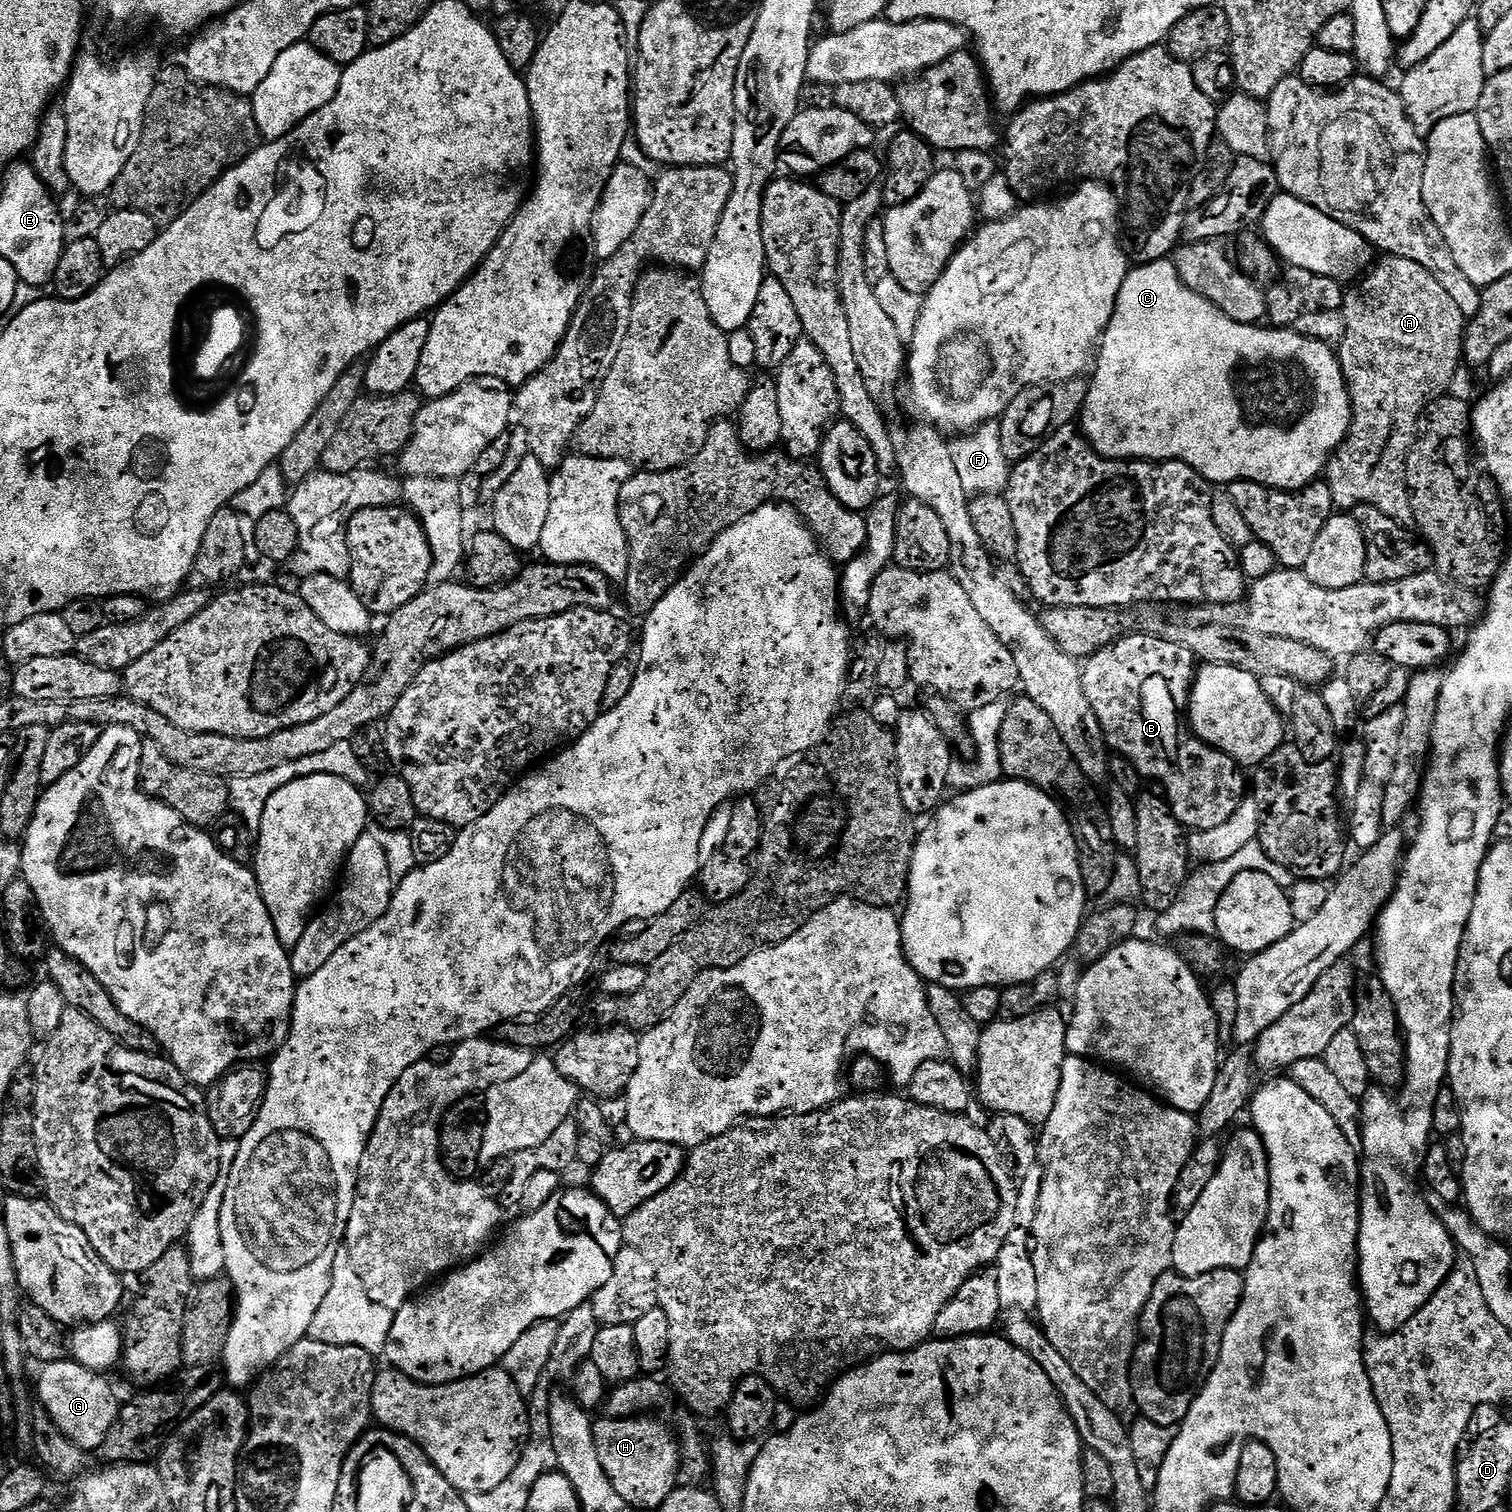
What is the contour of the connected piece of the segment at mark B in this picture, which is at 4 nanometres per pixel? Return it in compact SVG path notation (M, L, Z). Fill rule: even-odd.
M1125 634L1116 643L1100 648L1082 664L1082 690L1109 749L1124 756L1149 781L1157 780L1172 812L1192 832L1212 831L1233 817L1245 800L1244 772L1231 756L1219 752L1197 738L1188 722L1188 699L1192 697L1192 681L1196 679L1198 662L1190 650L1174 646L1157 636Z

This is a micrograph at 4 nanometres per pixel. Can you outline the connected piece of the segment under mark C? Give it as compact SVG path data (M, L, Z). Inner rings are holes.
M1171 259L1155 260L1149 264L1141 264L1133 267L1129 271L1126 282L1122 282L1122 290L1118 294L1118 302L1114 314L1108 323L1108 329L1104 331L1104 339L1101 340L1098 349L1098 355L1094 360L1094 371L1090 376L1088 385L1088 397L1084 403L1084 411L1082 413L1082 431L1084 437L1088 439L1092 449L1099 456L1105 456L1107 460L1150 460L1153 462L1163 462L1165 460L1180 460L1184 464L1190 465L1194 470L1198 470L1198 474L1202 474L1205 480L1216 486L1227 486L1233 484L1235 480L1253 480L1259 484L1264 484L1268 488L1281 488L1284 492L1298 492L1308 484L1317 483L1316 476L1325 471L1328 467L1328 459L1332 453L1340 447L1344 439L1348 437L1348 431L1352 425L1352 403L1348 397L1348 383L1344 381L1344 372L1340 369L1340 358L1335 347L1323 344L1322 341L1316 341L1314 338L1304 337L1302 334L1293 331L1291 328L1274 328L1271 326L1261 326L1260 324L1243 324L1242 322L1234 322L1234 318L1230 318L1222 310L1218 310L1218 306L1214 306L1214 302L1210 302L1206 298L1202 298L1202 294L1194 294L1194 290L1190 290L1182 282L1182 278L1178 278L1178 270L1173 266Z

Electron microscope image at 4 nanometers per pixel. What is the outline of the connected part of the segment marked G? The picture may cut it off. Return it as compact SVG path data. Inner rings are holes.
M71 1358L45 1364L40 1371L40 1400L43 1411L51 1416L61 1432L81 1450L99 1449L116 1421L118 1403L112 1397L112 1388L98 1372L84 1368Z

